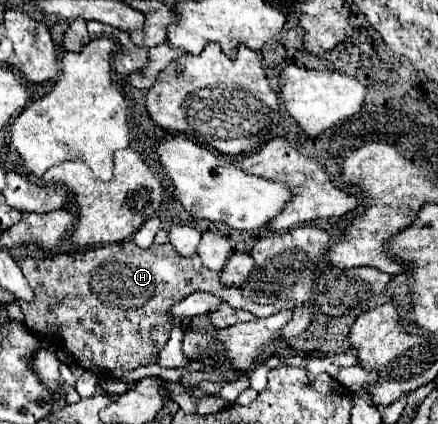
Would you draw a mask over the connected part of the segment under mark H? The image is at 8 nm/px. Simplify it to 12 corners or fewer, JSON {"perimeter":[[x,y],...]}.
{"perimeter":[[197,255],[27,257],[29,331],[95,377],[157,363],[189,293],[269,317]]}

